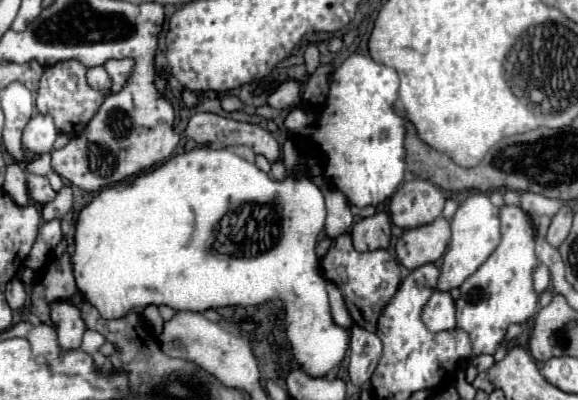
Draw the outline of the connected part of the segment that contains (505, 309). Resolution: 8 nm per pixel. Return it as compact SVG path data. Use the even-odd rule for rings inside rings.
M501 207L501 243L489 259L463 281L461 297L457 299L457 327L469 333L473 341L473 355L493 355L511 323L525 323L537 311L537 291L533 287L535 257L535 229L521 207Z

